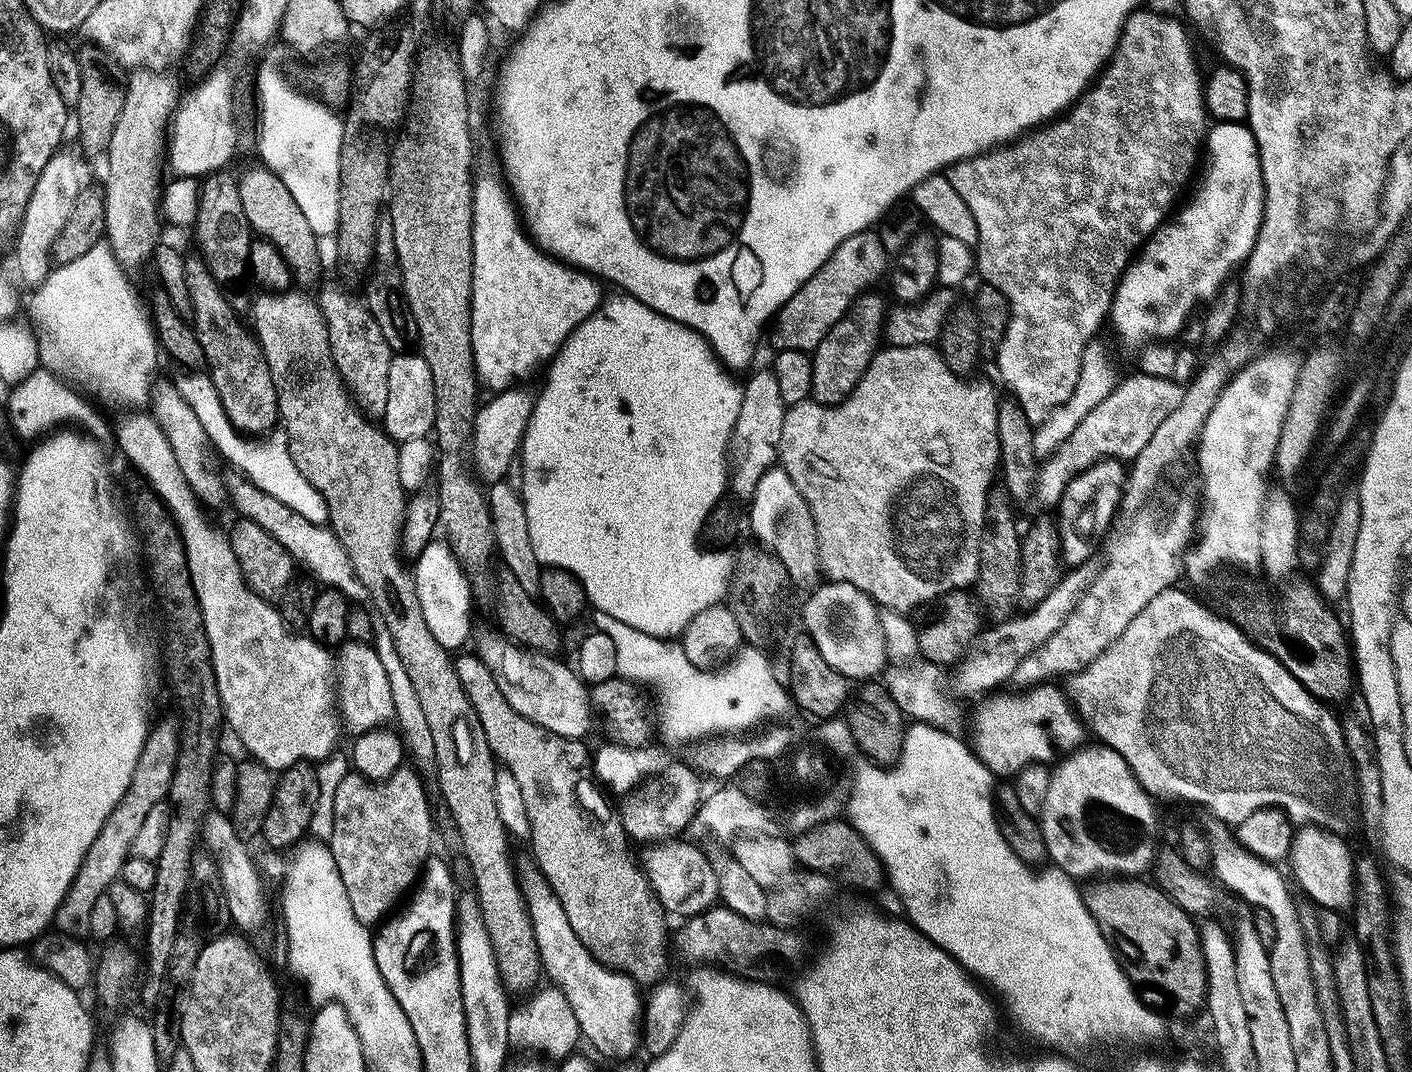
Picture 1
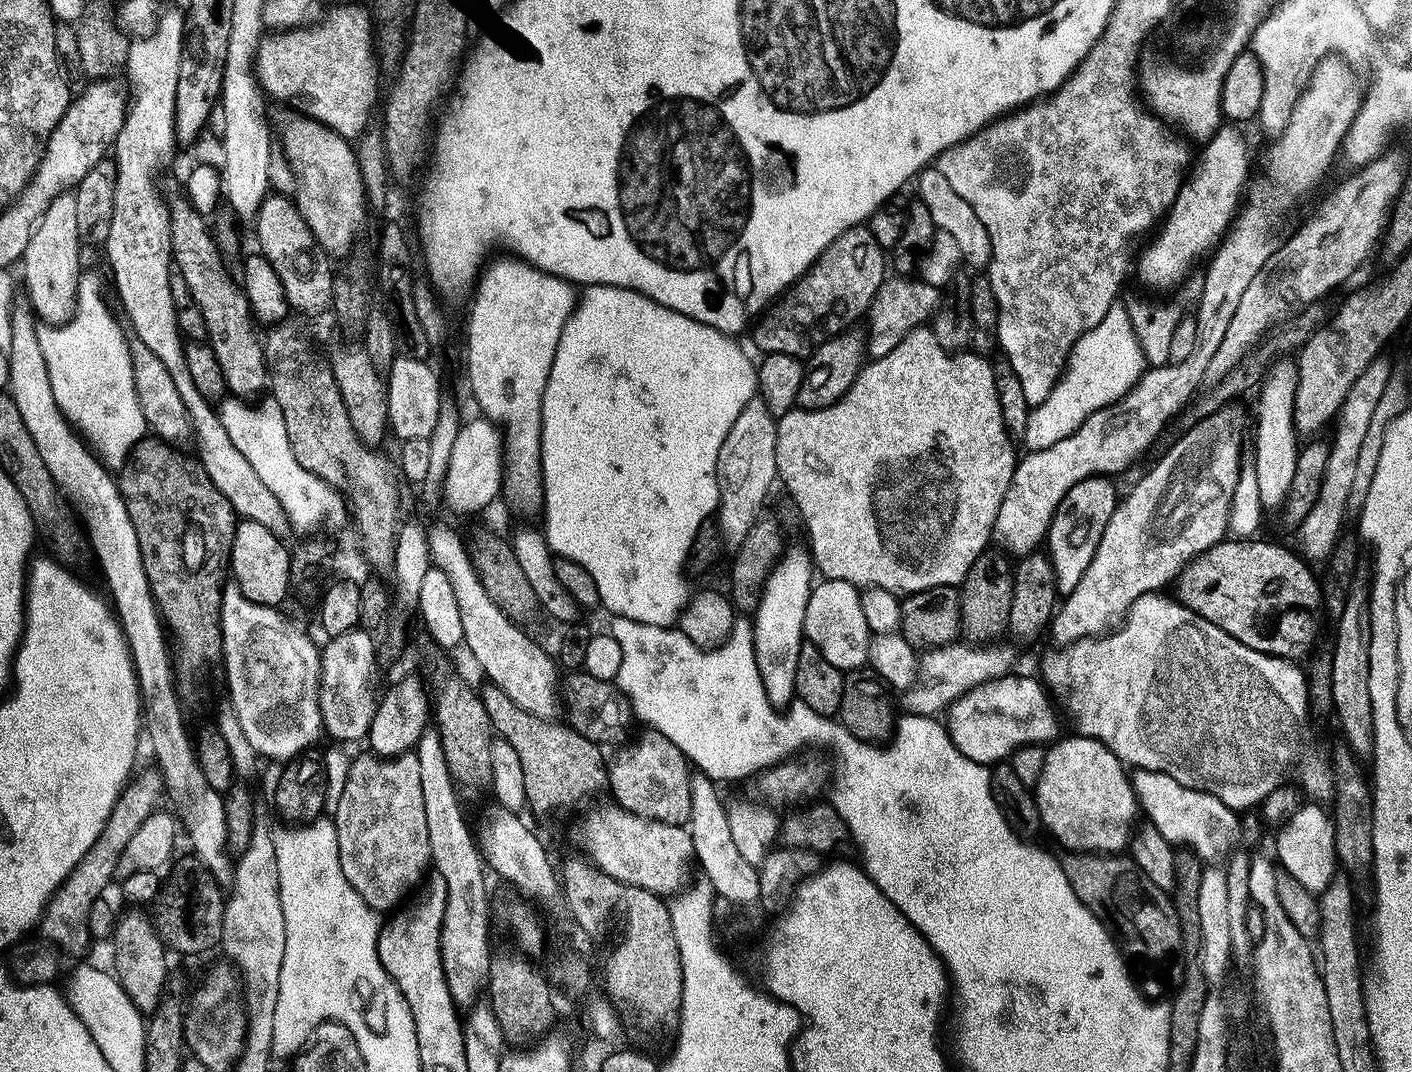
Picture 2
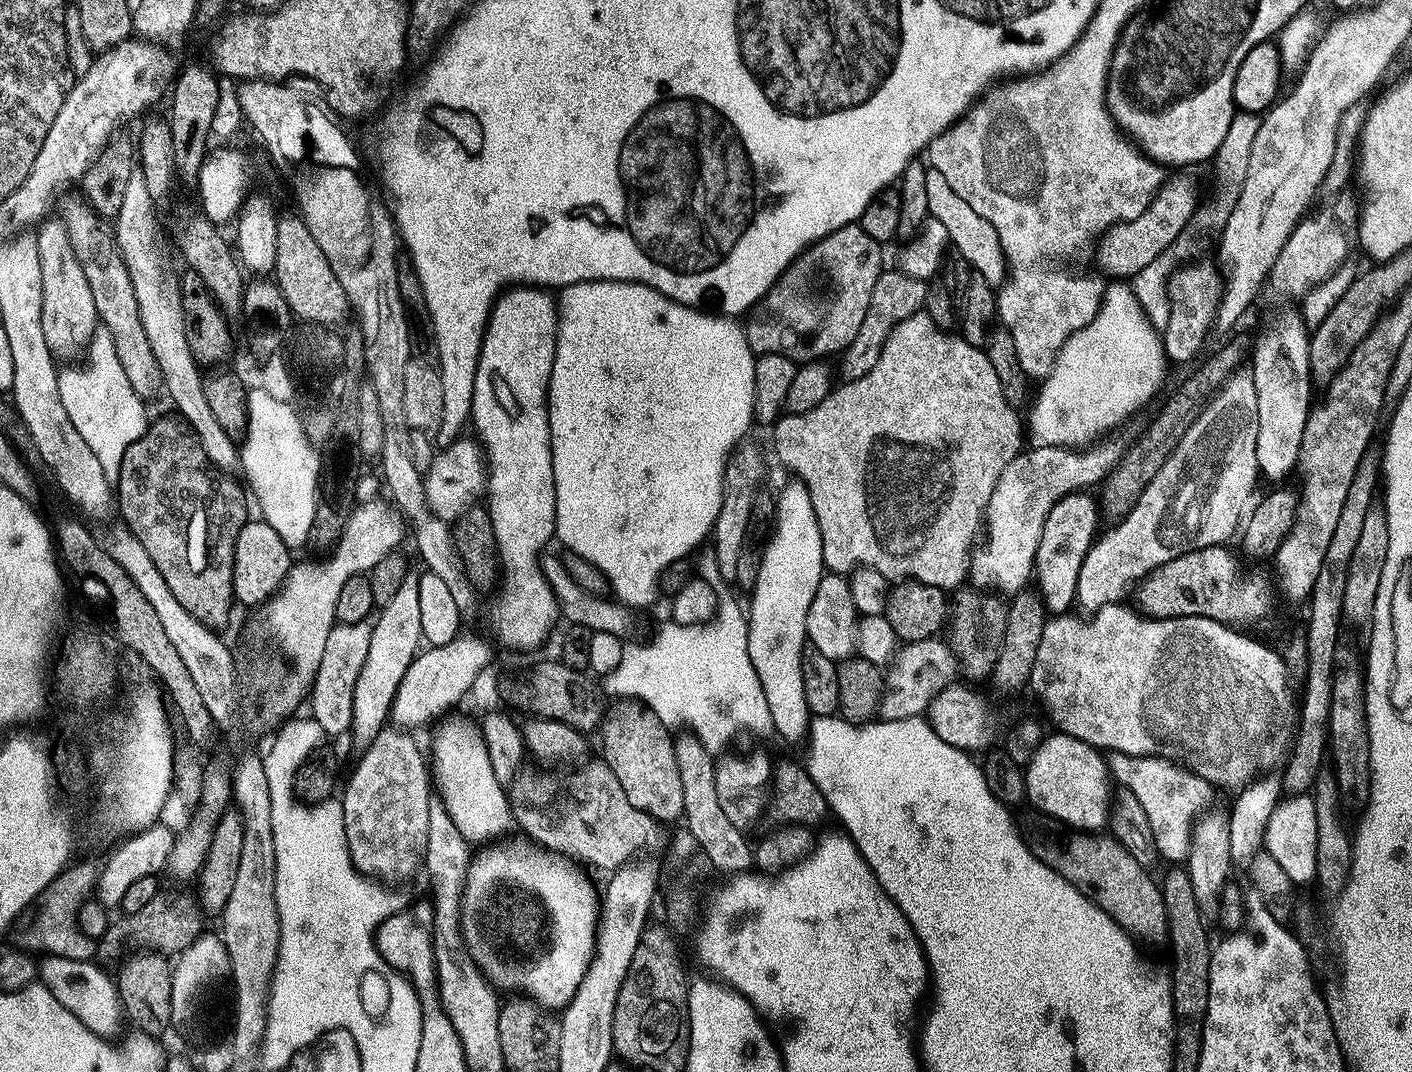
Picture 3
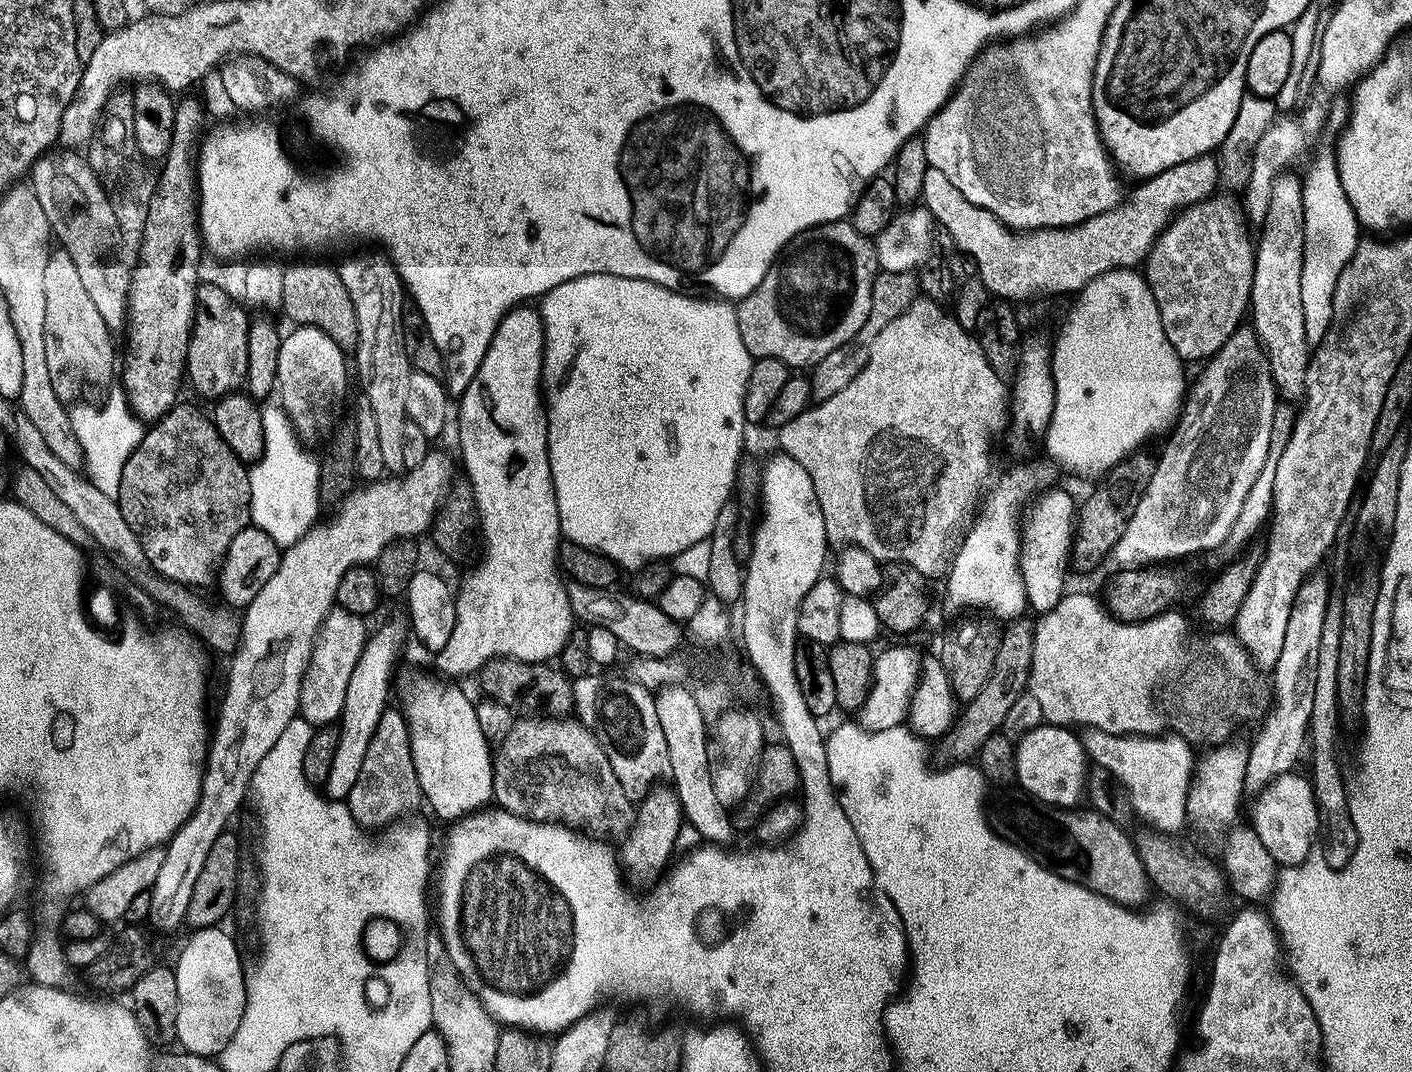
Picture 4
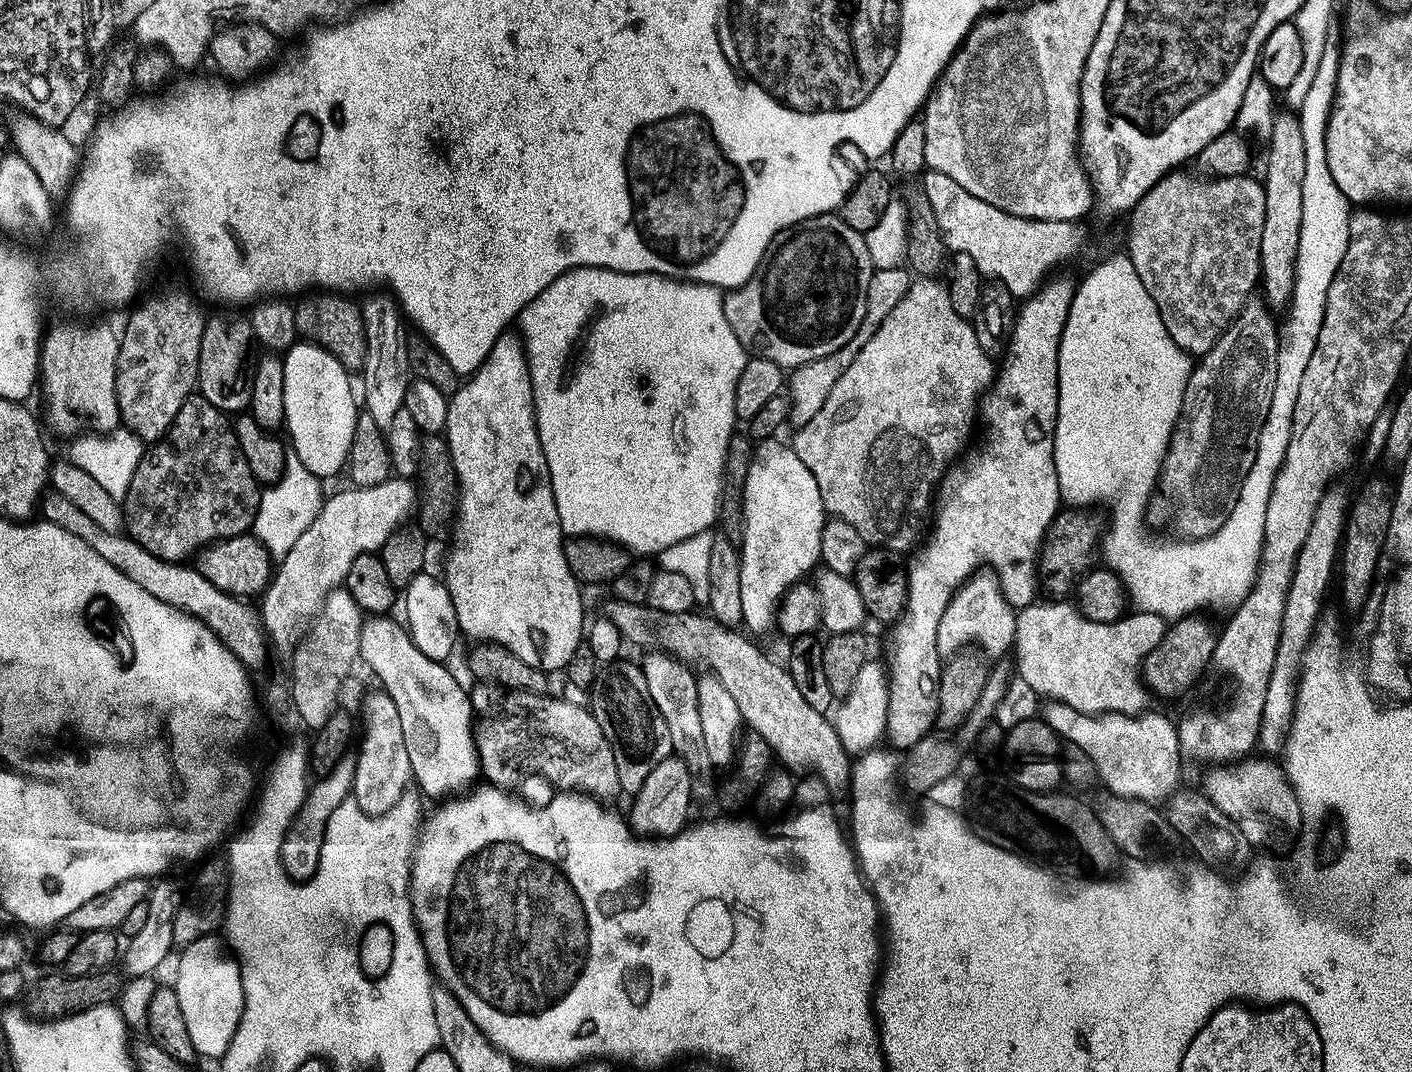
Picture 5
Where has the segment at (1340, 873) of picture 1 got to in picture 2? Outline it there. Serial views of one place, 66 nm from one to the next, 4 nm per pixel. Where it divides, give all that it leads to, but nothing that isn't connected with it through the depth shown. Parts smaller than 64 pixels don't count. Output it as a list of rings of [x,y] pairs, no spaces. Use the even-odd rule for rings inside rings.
[[[1308,802],[1296,809],[1279,829],[1276,836],[1276,856],[1279,867],[1294,876],[1313,894],[1327,890],[1332,877],[1338,871],[1336,859],[1336,826],[1331,815],[1323,812],[1321,805]]]

